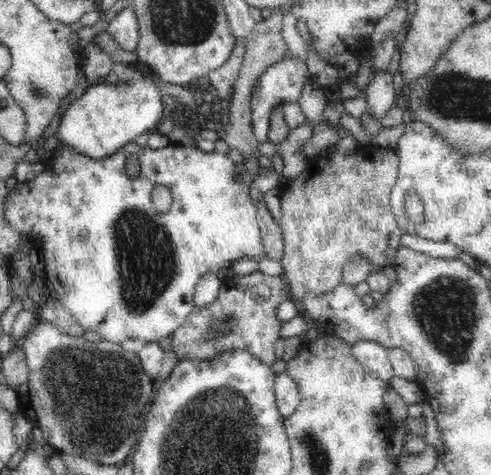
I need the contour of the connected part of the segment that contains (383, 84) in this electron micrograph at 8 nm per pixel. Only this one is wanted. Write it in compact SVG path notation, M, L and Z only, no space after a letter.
M373 70L370 83L364 90L367 112L374 120L382 120L395 105L395 90L392 75L387 70Z

